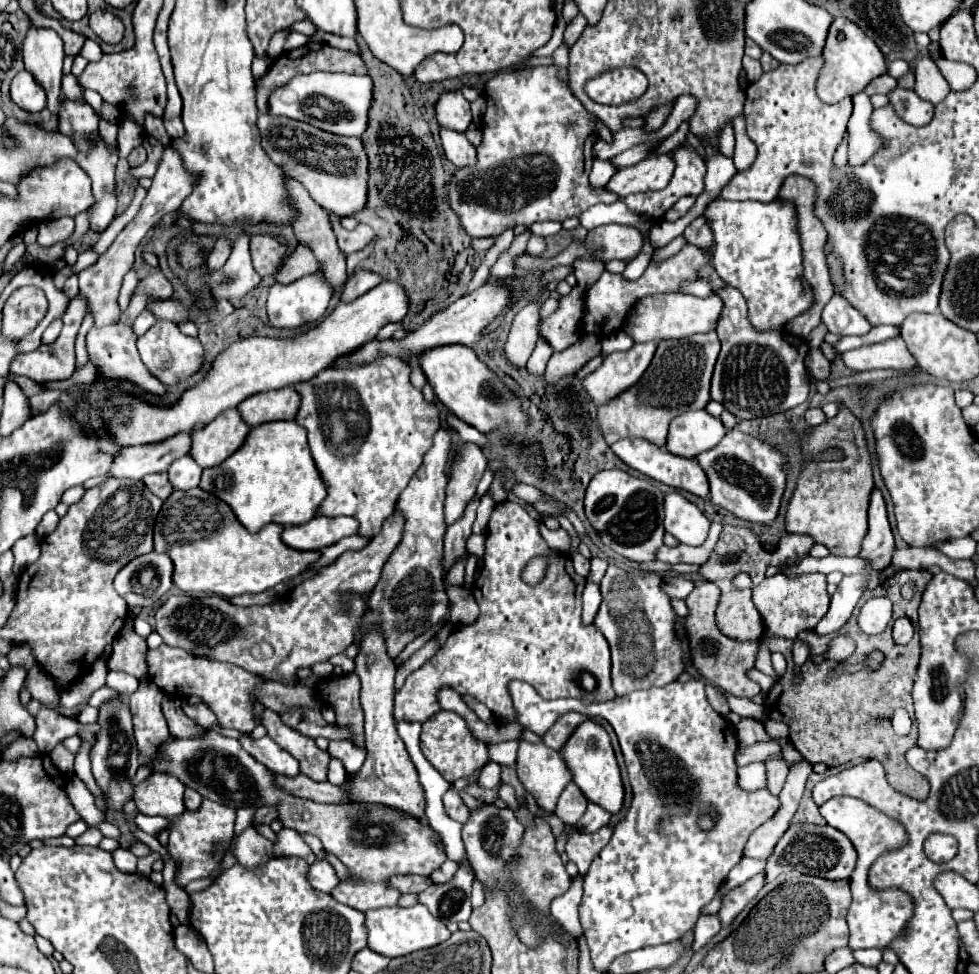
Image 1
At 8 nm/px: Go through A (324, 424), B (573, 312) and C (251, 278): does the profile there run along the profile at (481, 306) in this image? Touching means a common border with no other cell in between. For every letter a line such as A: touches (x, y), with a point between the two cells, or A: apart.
A: touches (367, 361)
B: apart
C: apart

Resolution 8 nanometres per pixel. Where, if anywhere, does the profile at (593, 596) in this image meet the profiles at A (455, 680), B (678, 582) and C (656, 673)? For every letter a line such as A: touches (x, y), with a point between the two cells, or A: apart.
A: touches (582, 607)
B: apart
C: touches (598, 609)

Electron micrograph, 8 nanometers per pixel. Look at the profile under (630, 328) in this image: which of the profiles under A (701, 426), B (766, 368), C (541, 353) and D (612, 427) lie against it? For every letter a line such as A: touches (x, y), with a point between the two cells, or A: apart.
A: apart
B: touches (721, 308)
C: apart
D: touches (685, 337)

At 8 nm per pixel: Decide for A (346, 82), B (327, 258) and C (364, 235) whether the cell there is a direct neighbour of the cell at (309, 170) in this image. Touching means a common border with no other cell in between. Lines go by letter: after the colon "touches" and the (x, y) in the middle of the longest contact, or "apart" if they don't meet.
A: touches (313, 125)
B: touches (309, 193)
C: touches (335, 215)

